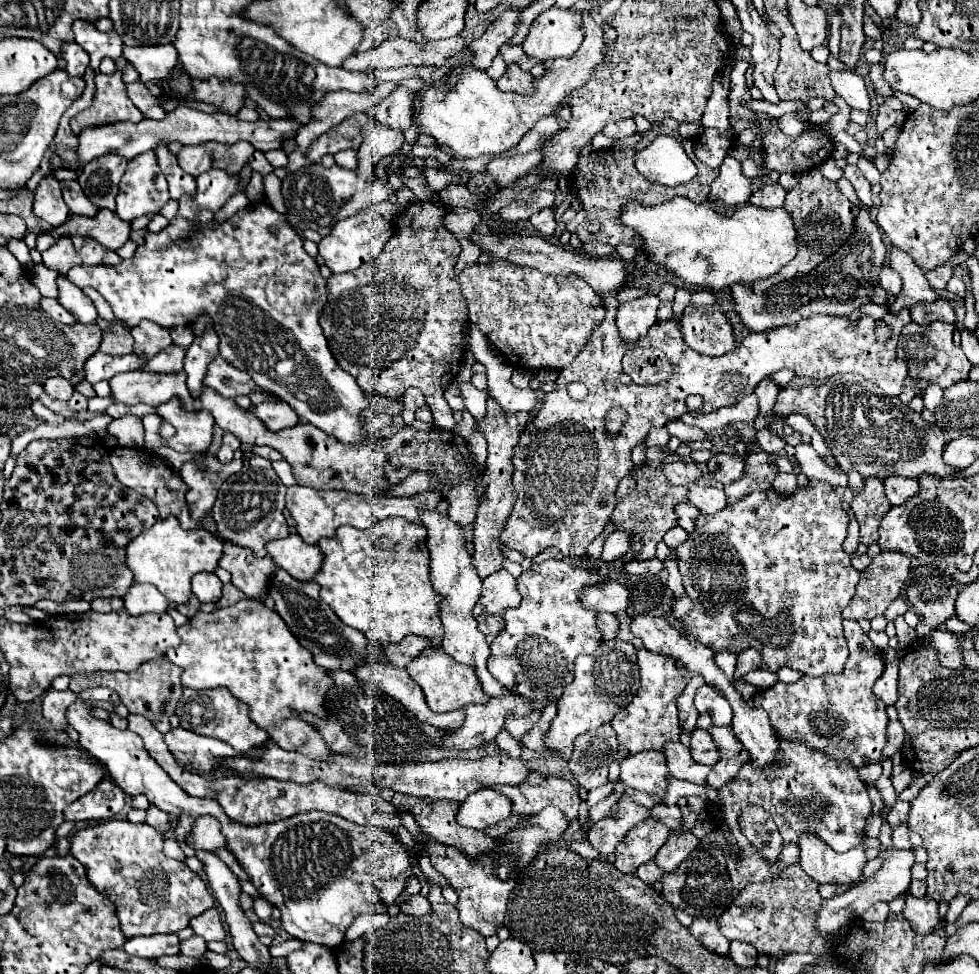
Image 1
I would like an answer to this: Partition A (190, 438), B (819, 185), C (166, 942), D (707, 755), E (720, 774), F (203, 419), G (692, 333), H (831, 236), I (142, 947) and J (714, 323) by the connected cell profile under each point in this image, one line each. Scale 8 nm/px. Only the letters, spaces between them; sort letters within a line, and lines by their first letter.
A F
B H
C I
D
E
G J

